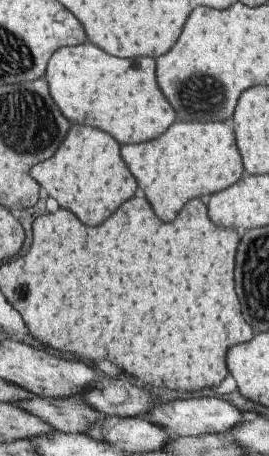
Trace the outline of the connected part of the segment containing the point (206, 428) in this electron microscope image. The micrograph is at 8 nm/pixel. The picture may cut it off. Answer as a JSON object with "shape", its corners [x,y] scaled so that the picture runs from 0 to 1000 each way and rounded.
{"shape":[[[747,871],[747,875],[658,875],[610,879],[576,888],[572,897],[543,910],[572,932],[606,936],[636,961],[684,956],[740,956],[766,952],[822,952],[870,941],[870,934],[907,923],[907,904],[892,901],[814,871]]]}

